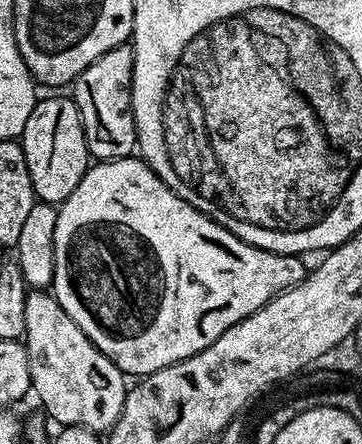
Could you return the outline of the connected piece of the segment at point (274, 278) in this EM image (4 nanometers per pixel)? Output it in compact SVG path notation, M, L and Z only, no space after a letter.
M137 156L121 157L115 161L98 161L87 169L84 179L68 195L68 199L58 206L58 218L56 219L56 239L54 240L56 251L56 271L54 272L54 284L52 292L54 298L68 311L68 319L88 335L88 339L100 350L121 373L125 373L134 379L147 377L149 373L160 371L172 363L180 363L216 343L228 327L243 321L248 315L252 315L260 307L264 307L274 297L279 297L286 289L299 285L306 278L308 265L298 255L273 253L267 249L261 249L255 245L244 243L232 231L228 231L220 223L216 223L208 215L204 215L196 207L192 207L180 195L176 195L156 174L150 170L149 165Z

